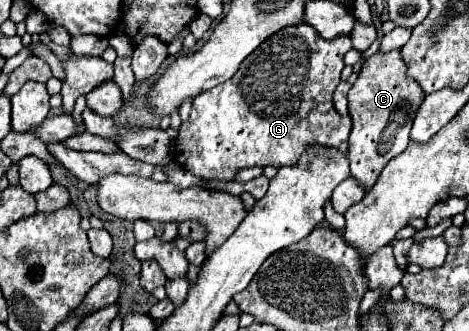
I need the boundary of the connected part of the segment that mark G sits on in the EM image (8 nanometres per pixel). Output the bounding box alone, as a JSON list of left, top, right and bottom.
[174,26,352,182]

